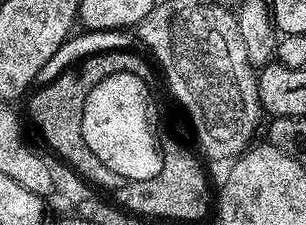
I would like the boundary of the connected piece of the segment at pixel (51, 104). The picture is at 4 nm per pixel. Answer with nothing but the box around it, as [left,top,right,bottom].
[28,51,148,188]

